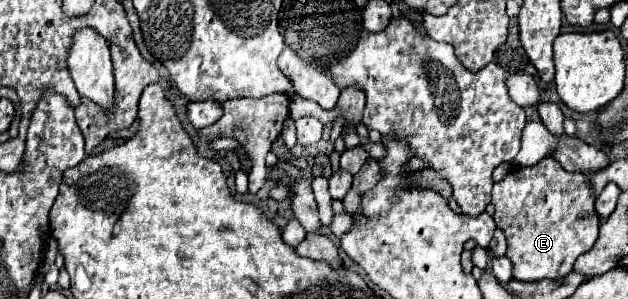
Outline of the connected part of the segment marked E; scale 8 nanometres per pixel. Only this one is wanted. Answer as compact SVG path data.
M552 157L542 159L538 165L522 167L510 171L492 189L492 205L496 207L494 221L504 231L508 241L506 257L512 261L512 275L518 281L542 281L542 279L562 279L572 271L574 261L586 253L598 237L598 215L594 211L594 201L590 201L590 185L582 173L564 171Z

